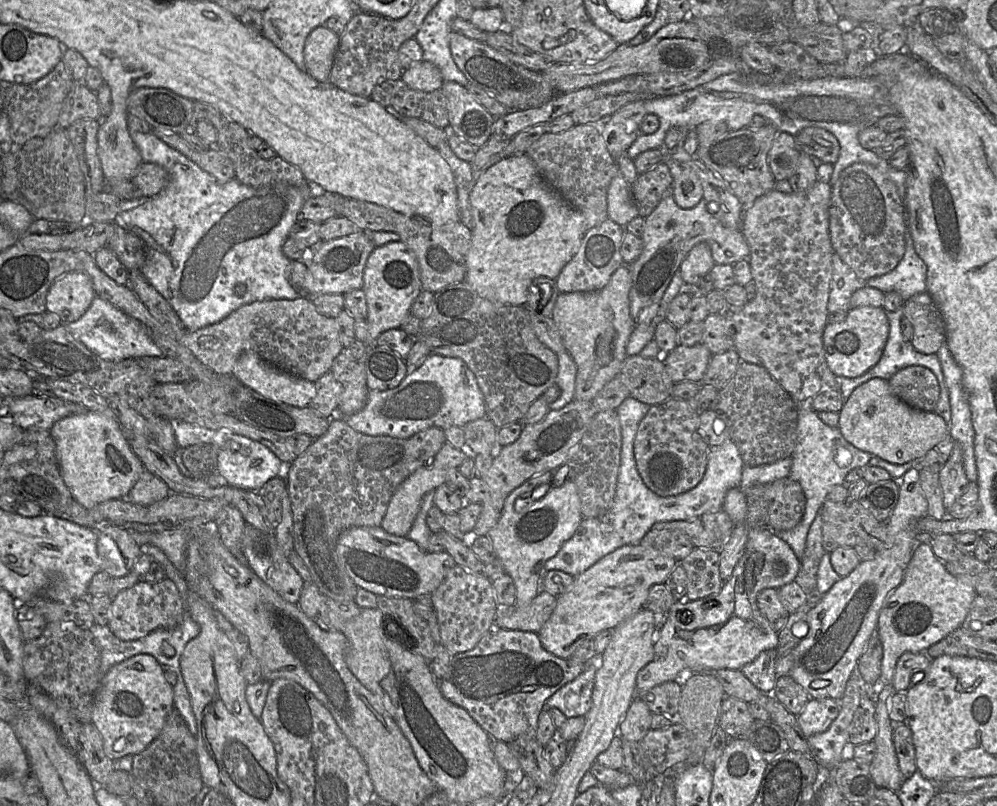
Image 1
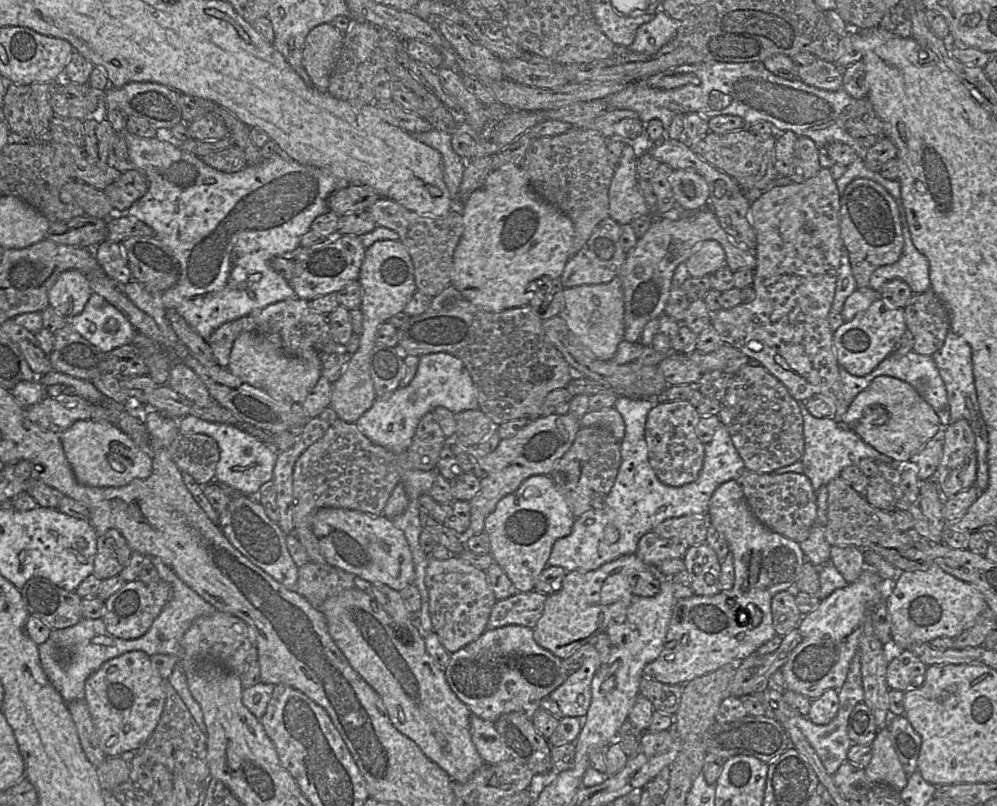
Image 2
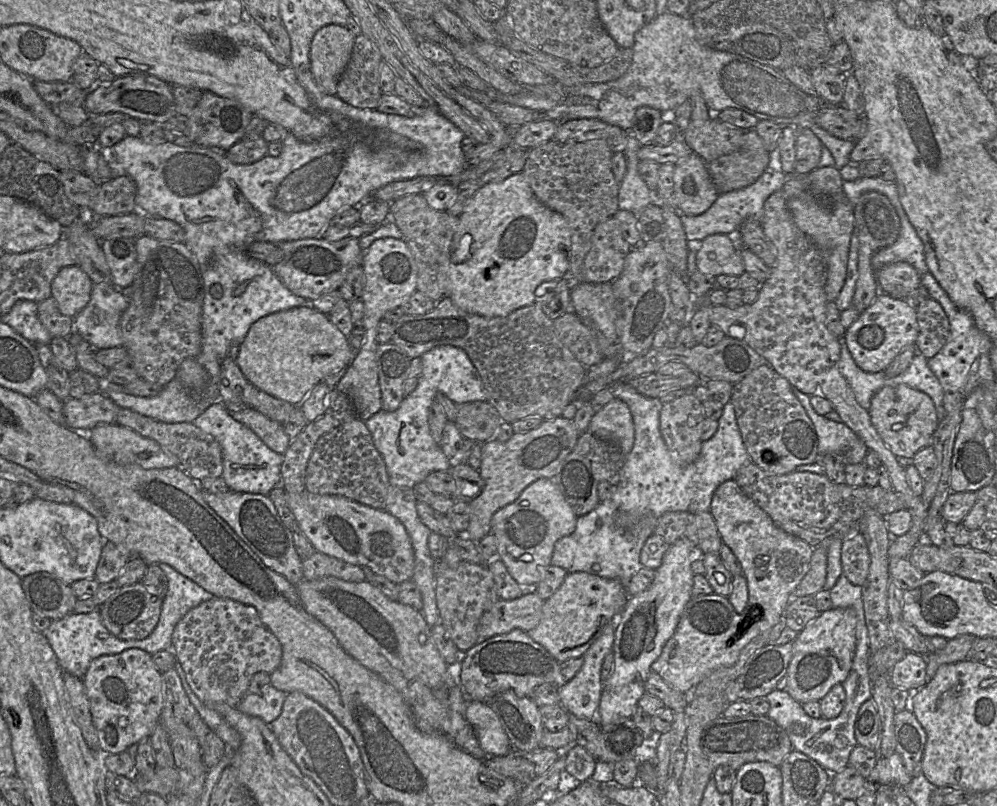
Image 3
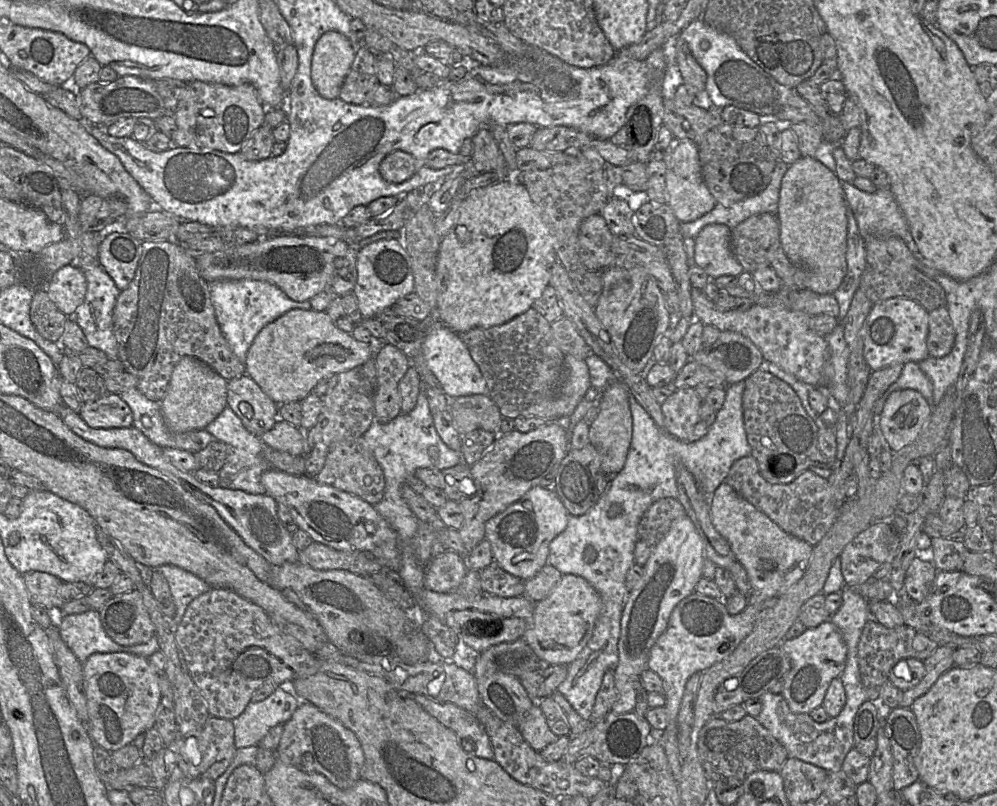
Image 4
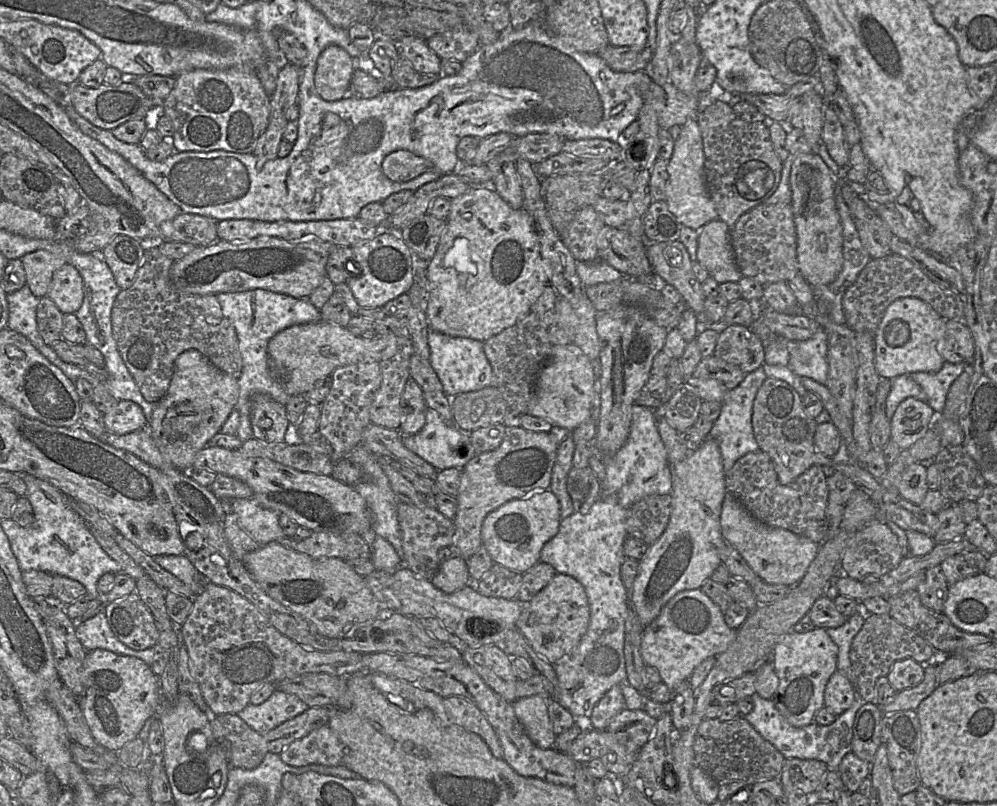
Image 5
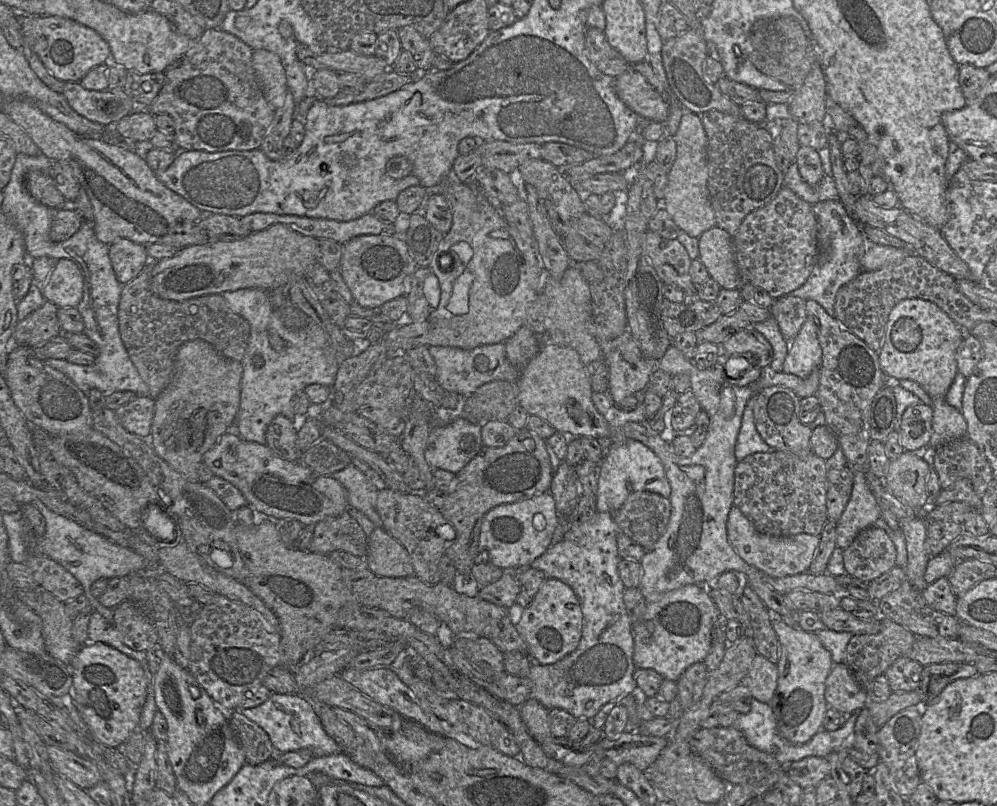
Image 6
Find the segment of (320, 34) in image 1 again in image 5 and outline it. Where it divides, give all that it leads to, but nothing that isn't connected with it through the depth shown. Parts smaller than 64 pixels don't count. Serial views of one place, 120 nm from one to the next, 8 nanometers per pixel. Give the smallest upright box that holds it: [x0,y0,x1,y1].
[314,45,353,101]

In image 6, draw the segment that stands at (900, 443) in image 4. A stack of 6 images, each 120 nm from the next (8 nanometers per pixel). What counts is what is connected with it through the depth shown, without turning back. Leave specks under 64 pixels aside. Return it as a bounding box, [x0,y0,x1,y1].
[898,403,933,452]

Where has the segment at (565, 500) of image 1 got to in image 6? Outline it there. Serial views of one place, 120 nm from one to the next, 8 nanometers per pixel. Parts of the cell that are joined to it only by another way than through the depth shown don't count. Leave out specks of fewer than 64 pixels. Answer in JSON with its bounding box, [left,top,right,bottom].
[479,492,558,569]

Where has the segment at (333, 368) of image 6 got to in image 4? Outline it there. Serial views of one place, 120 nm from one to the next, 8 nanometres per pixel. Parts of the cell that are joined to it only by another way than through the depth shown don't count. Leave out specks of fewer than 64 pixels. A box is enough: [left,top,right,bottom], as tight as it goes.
[209,280,311,364]

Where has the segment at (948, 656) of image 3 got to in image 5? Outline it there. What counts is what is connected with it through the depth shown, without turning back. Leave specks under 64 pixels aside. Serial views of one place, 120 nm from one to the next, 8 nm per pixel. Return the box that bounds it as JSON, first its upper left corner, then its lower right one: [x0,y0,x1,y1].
[878,664,937,715]

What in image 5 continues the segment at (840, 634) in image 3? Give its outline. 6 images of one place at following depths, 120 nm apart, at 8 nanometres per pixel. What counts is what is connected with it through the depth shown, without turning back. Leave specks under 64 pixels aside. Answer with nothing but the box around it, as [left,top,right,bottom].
[771,628,838,727]

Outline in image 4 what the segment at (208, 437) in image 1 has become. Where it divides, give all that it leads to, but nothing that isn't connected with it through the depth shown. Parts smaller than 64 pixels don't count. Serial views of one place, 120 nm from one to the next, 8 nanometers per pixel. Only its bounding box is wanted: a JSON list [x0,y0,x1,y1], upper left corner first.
[205,406,271,494]

